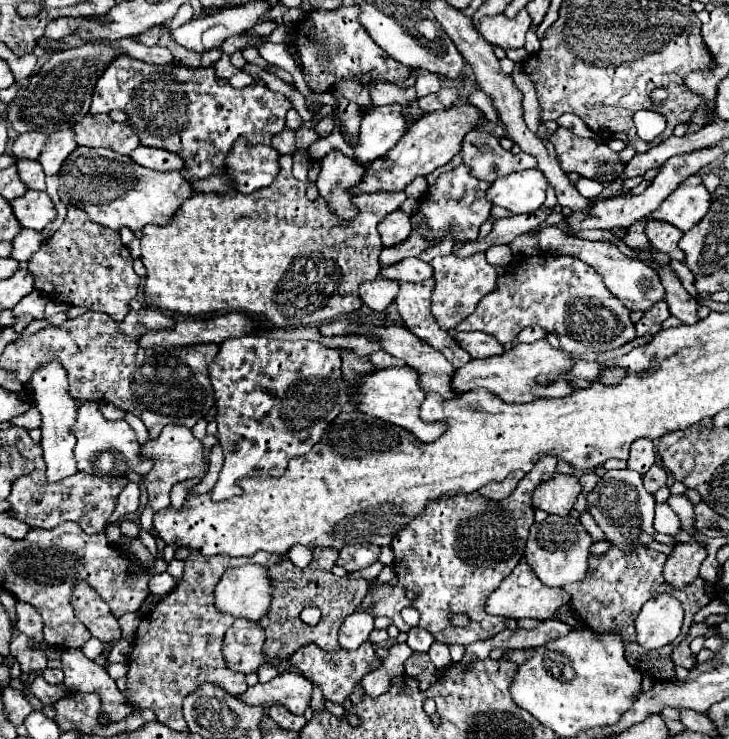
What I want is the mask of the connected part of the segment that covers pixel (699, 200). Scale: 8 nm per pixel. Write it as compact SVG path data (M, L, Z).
M692 175L686 177L686 181L682 181L650 217L666 221L686 233L686 229L692 229L706 215L710 201L712 195L704 187L700 175Z

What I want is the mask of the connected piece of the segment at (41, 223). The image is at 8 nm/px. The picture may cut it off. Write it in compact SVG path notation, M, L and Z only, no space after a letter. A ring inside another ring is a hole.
M28 191L26 195L14 199L14 215L22 227L42 231L48 223L56 219L56 207L46 191Z

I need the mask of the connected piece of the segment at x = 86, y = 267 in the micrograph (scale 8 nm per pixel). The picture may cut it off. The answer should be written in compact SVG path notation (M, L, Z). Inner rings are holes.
M68 207L62 227L30 257L28 271L34 275L34 289L50 295L52 301L102 311L118 323L128 315L130 301L140 287L140 277L132 269L132 257L120 241L120 231L90 221L78 207Z

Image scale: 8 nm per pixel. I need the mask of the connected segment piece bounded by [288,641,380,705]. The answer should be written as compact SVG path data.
M364 641L356 651L346 651L346 649L324 651L318 645L310 643L306 647L300 647L296 653L292 653L288 663L294 669L298 669L304 677L308 677L314 685L318 685L328 701L338 703L338 705L342 705L352 695L354 687L358 683L362 683L364 675L368 675L370 671L380 667L380 659L376 657L376 647L372 641Z

